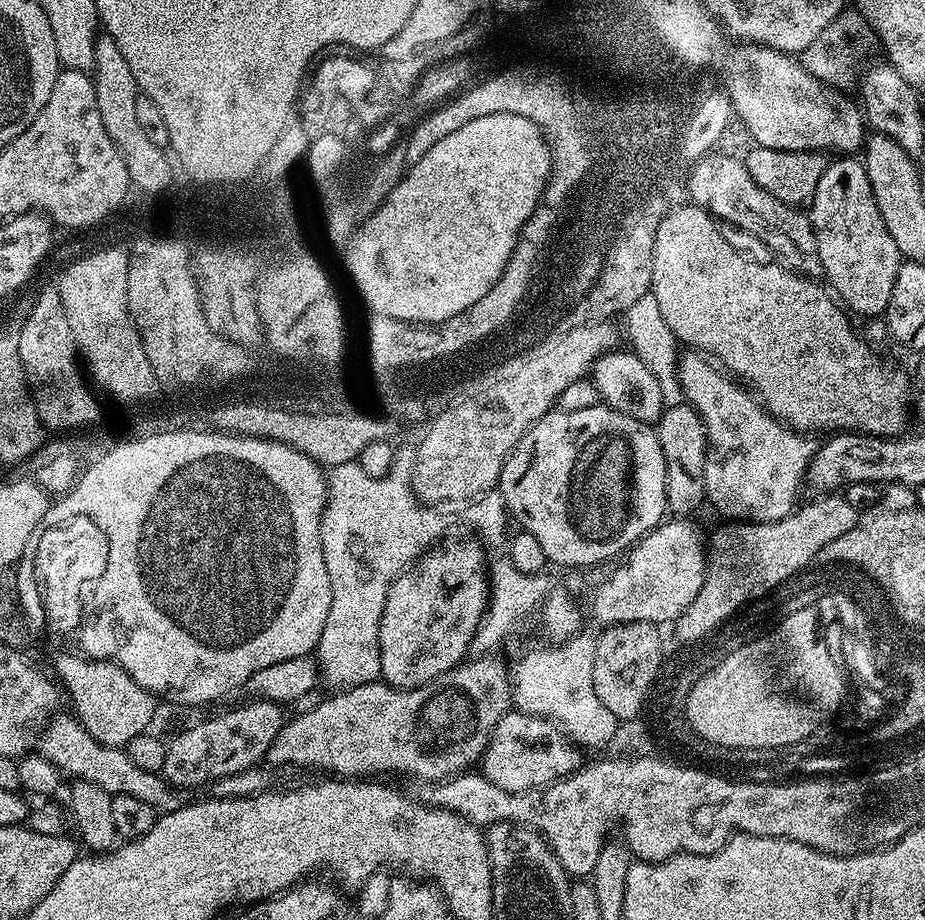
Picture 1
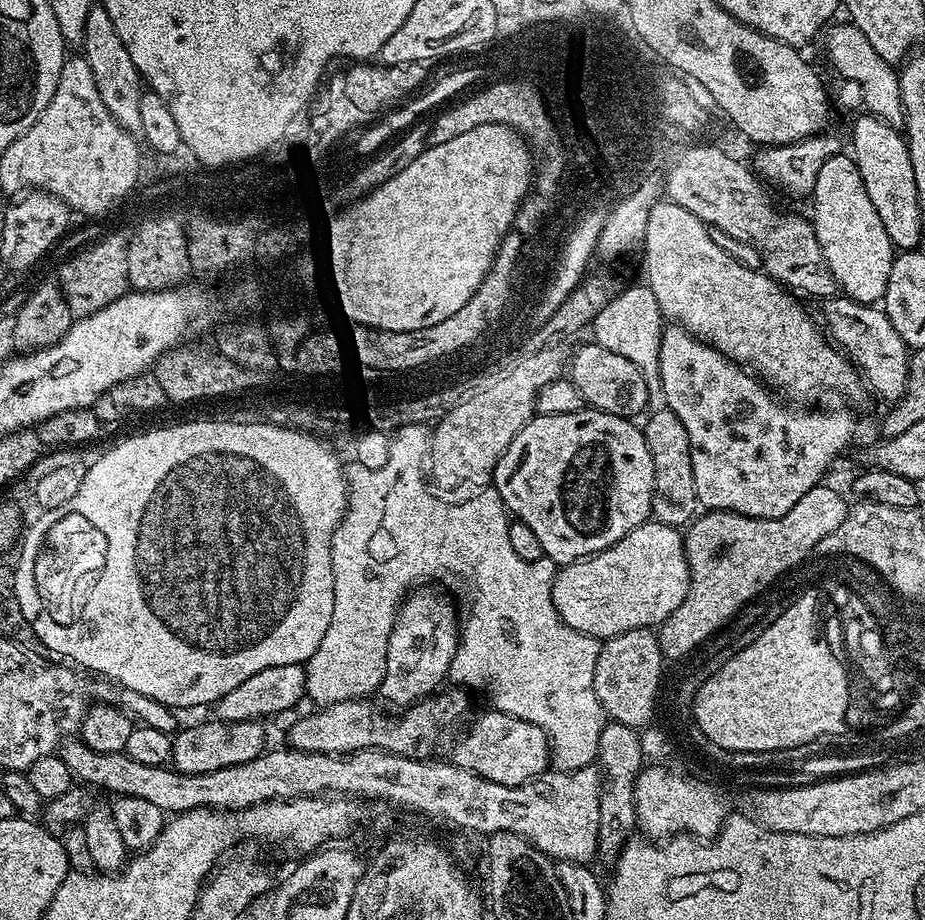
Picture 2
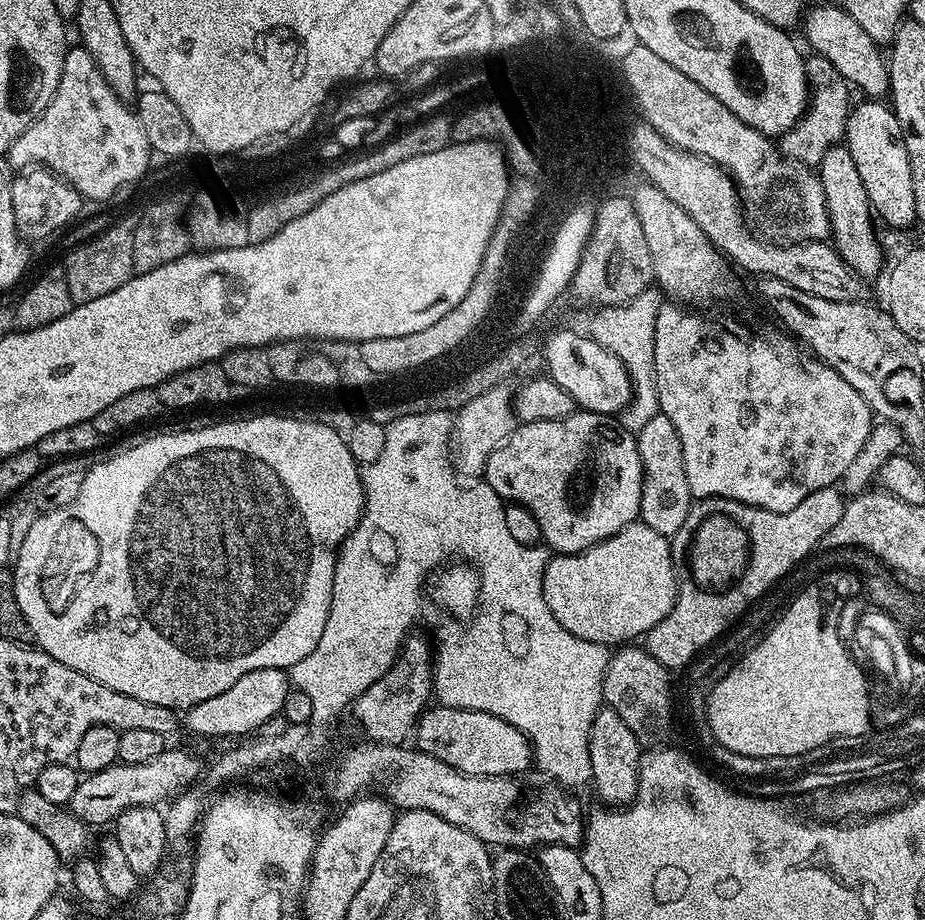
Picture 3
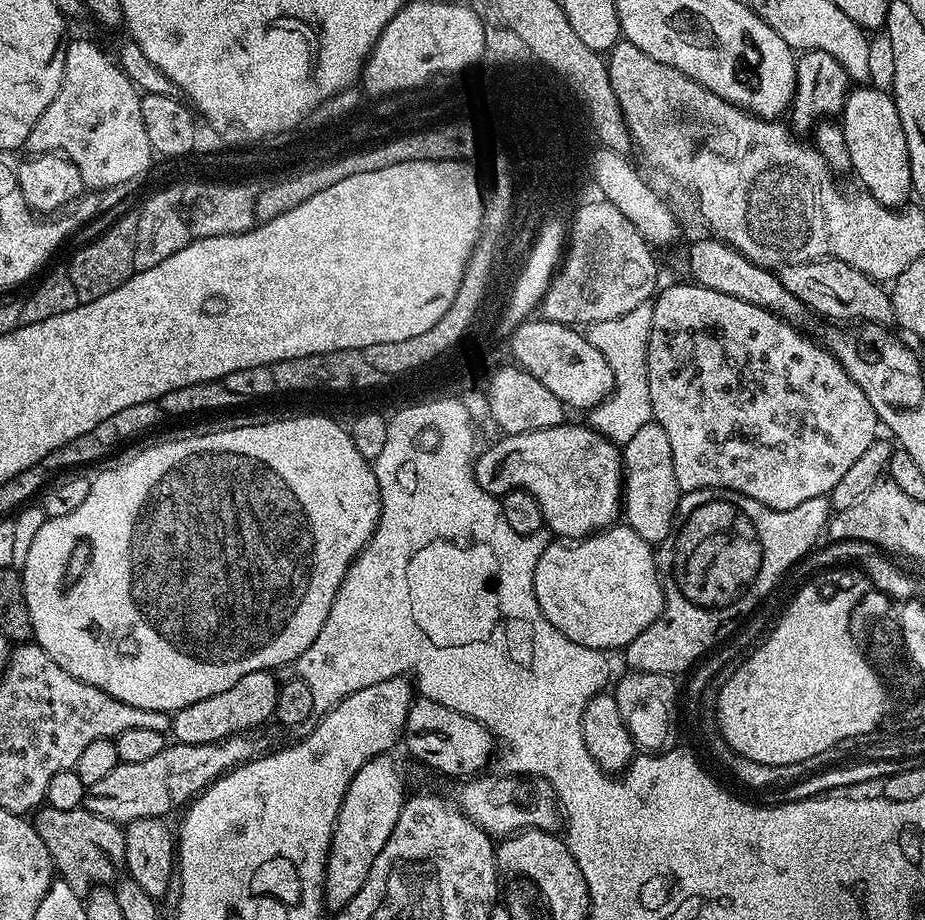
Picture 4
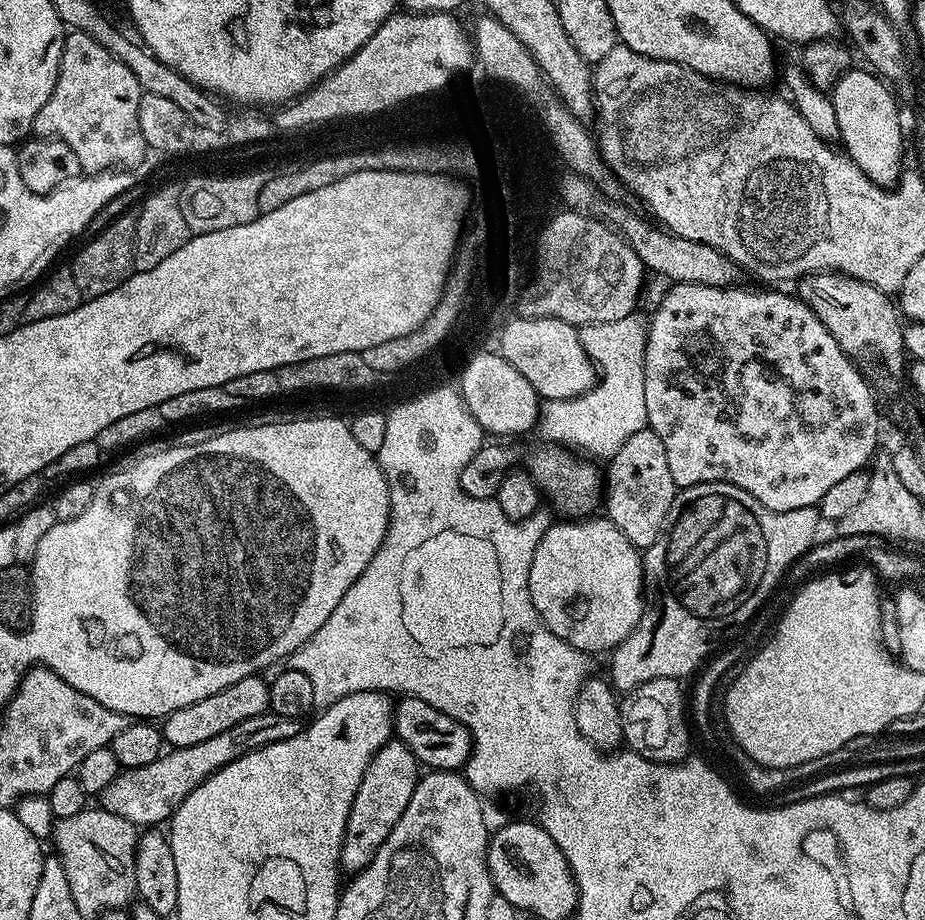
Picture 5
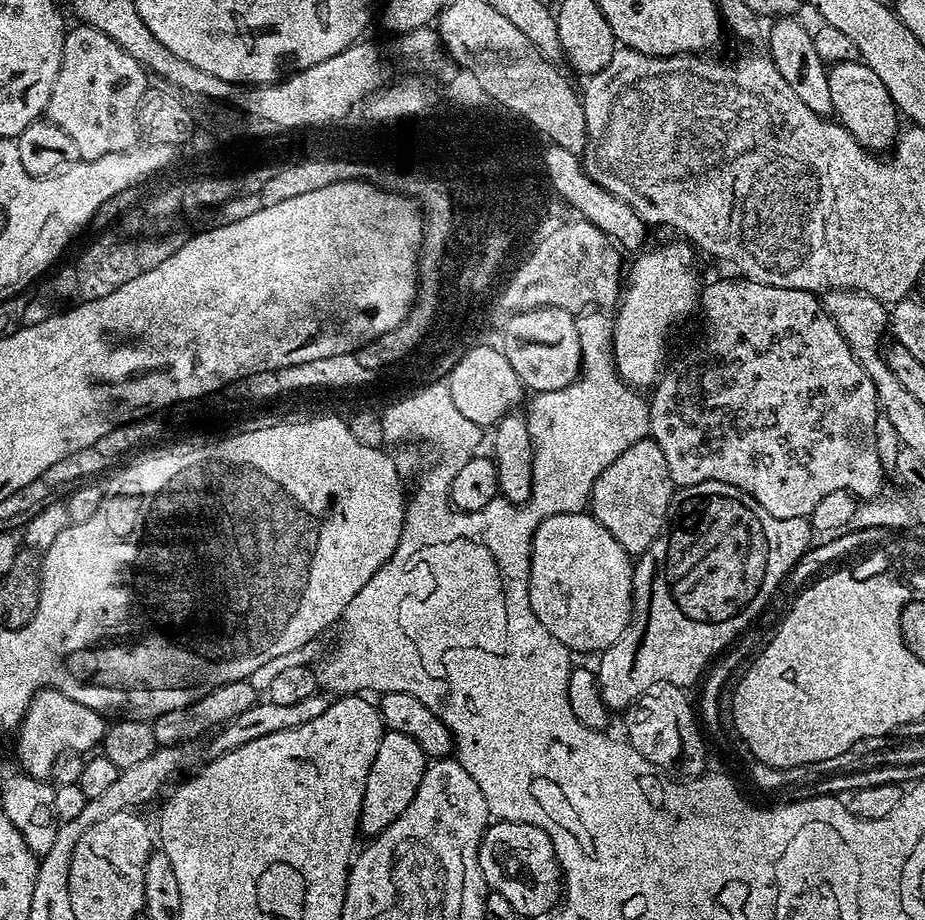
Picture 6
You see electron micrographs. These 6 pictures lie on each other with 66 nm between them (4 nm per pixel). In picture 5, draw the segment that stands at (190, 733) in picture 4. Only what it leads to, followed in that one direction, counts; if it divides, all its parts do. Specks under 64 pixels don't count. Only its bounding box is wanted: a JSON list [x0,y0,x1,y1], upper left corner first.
[161,675,269,748]

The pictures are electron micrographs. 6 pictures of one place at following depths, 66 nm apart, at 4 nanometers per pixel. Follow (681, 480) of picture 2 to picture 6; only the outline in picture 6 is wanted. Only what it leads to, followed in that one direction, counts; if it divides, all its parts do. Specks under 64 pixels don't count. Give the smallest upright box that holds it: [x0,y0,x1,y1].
[590,438,674,554]

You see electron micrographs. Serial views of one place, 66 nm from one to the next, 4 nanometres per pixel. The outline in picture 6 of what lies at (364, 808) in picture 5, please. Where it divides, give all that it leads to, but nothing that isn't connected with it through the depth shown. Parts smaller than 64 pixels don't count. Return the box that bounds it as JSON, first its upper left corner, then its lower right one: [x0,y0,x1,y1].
[358,731,429,837]

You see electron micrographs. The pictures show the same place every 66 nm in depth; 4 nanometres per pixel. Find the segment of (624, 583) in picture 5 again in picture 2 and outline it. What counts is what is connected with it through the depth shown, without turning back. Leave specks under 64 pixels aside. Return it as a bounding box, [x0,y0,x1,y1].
[552,522,688,642]

